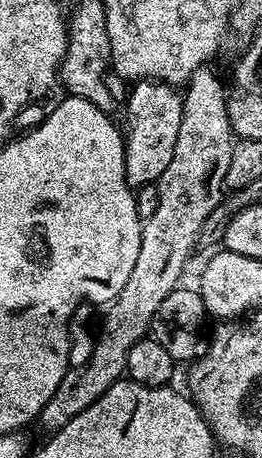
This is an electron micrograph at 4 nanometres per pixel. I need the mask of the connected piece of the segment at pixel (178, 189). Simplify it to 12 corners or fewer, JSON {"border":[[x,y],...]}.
{"border":[[212,68],[185,84],[136,266],[40,424],[68,425],[126,375],[223,203],[236,136]]}

